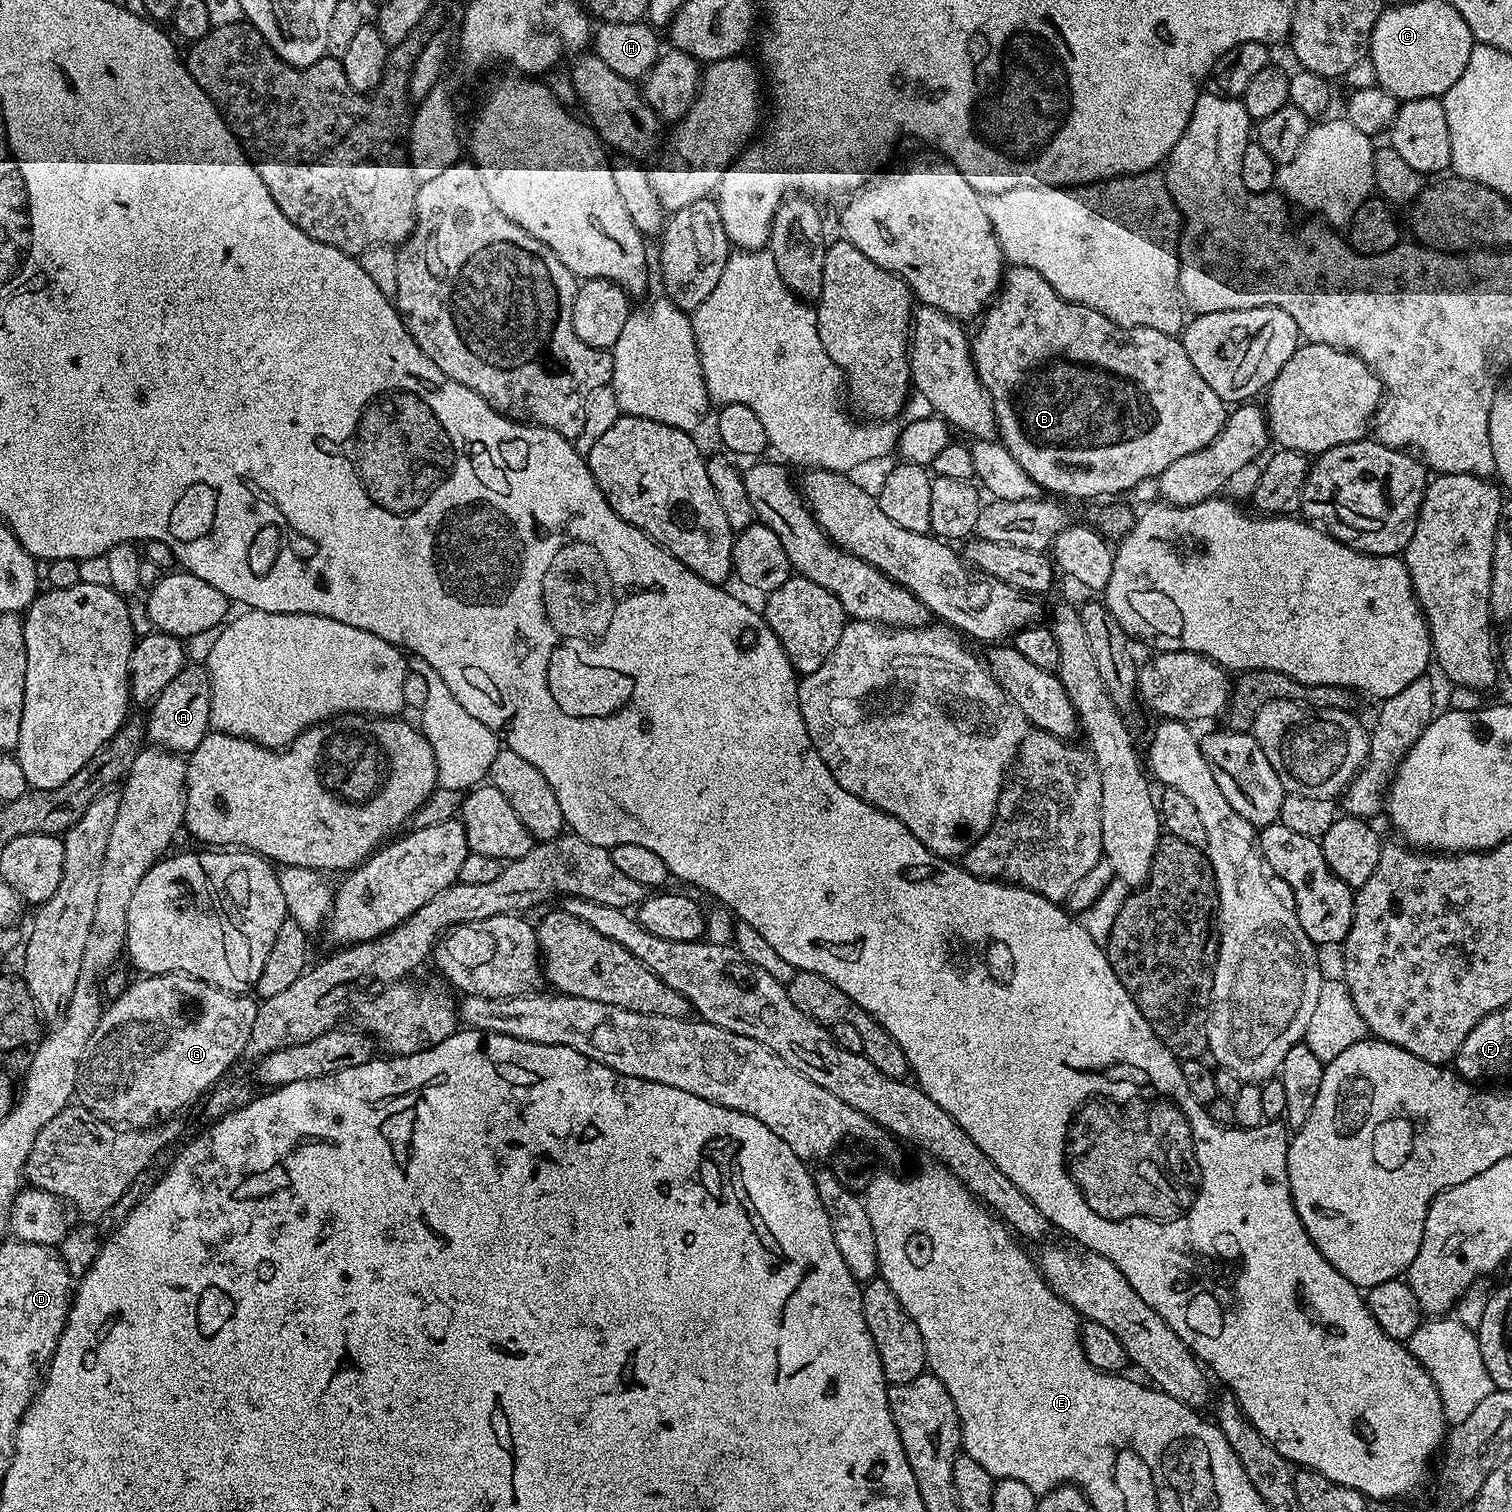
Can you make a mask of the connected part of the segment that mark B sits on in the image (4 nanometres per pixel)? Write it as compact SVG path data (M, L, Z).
M1012 266L1005 271L1000 291L996 299L988 305L980 322L976 337L973 335L970 340L972 361L980 384L988 391L994 406L998 439L1006 446L1006 450L1010 450L1018 466L1022 466L1022 470L1026 470L1026 474L1034 478L1037 486L1053 497L1077 496L1080 500L1088 500L1091 496L1119 497L1116 496L1119 492L1128 492L1135 484L1140 484L1151 476L1152 479L1158 478L1162 470L1170 466L1170 462L1178 462L1178 458L1186 458L1186 454L1194 454L1202 450L1202 446L1210 446L1210 442L1218 438L1225 422L1228 421L1229 409L1226 407L1225 400L1218 398L1218 394L1214 394L1214 390L1206 386L1202 374L1194 370L1194 362L1190 362L1190 354L1186 354L1183 343L1177 337L1162 334L1162 330L1118 326L1110 322L1106 314L1098 314L1098 310L1090 310L1090 306L1082 306L1062 299L1050 286L1050 282L1042 278L1042 274L1026 266Z

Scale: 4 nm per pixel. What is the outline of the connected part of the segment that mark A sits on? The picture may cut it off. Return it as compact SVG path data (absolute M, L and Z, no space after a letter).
M189 663L151 701L146 712L146 736L153 745L163 746L170 752L190 754L210 731L210 678L207 667Z

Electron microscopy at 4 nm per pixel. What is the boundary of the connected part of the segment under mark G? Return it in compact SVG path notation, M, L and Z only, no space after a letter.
M167 972L166 974L158 974L157 976L144 974L136 979L140 980L134 981L133 984L131 981L113 999L117 1000L113 1004L109 1003L105 1007L103 1014L100 1015L100 1021L90 1038L88 1051L85 1052L84 1060L80 1063L80 1073L76 1079L75 1099L78 1101L79 1107L89 1108L101 1120L107 1120L116 1126L152 1126L161 1118L168 1118L176 1114L179 1108L186 1107L191 1100L198 1099L197 1101L199 1101L209 1089L225 1079L226 1073L224 1071L240 1055L242 1057L245 1055L248 1039L250 1038L250 1030L254 1026L254 1018L256 1017L257 1001L251 995L227 992L221 988L216 988L210 982L202 982L198 978L188 976L185 972Z

